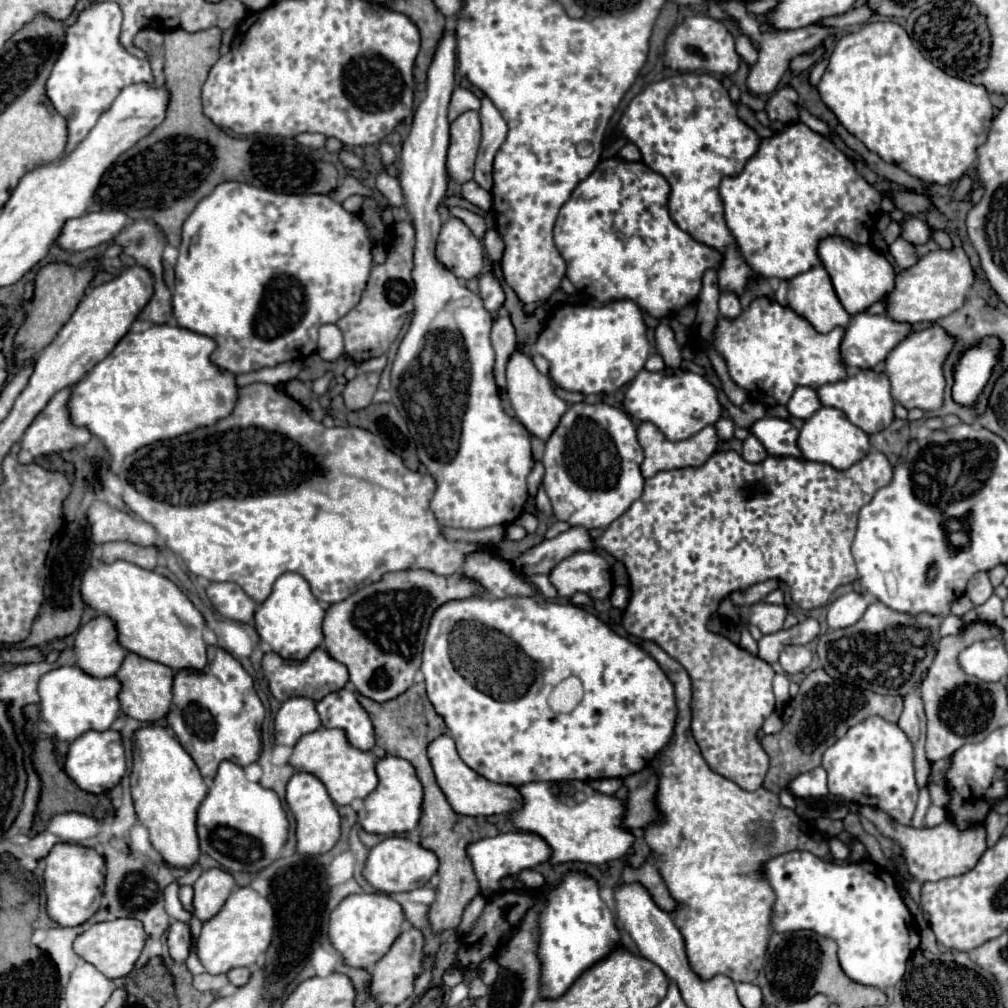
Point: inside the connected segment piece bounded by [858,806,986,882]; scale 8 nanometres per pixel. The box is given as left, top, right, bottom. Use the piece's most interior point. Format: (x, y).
(931, 854)

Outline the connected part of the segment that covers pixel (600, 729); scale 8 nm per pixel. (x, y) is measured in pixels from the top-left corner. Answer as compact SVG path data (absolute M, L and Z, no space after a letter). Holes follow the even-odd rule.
M510 596L502 600L486 600L486 598L466 598L466 600L450 600L450 604L442 604L434 612L428 624L424 652L422 652L422 672L426 678L426 692L430 702L434 704L436 712L446 720L450 736L456 742L458 754L466 766L474 768L478 774L486 776L498 784L528 784L528 782L560 782L560 780L596 780L596 778L626 778L628 774L640 772L670 740L674 732L676 720L676 704L674 704L674 688L658 662L648 656L640 646L632 644L630 640L614 634L604 622L596 616L584 612L574 604L558 604L544 598L520 598ZM576 676L582 680L584 698L582 702L568 714L552 712L548 706L548 696L552 688L568 678Z

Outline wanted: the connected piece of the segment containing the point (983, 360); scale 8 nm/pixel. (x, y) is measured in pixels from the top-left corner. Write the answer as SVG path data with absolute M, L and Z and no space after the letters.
M984 336L958 356L954 364L952 400L960 406L974 406L988 384L994 366L1000 362L1002 342L996 336Z

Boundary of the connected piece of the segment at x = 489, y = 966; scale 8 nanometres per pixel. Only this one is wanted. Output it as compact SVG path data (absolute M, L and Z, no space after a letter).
M490 958L490 960L486 960L484 964L482 964L482 972L484 972L484 982L488 984L488 986L492 986L494 982L496 982L496 978L498 978L498 970L500 970L500 966L498 966L498 962L494 960L494 958Z

